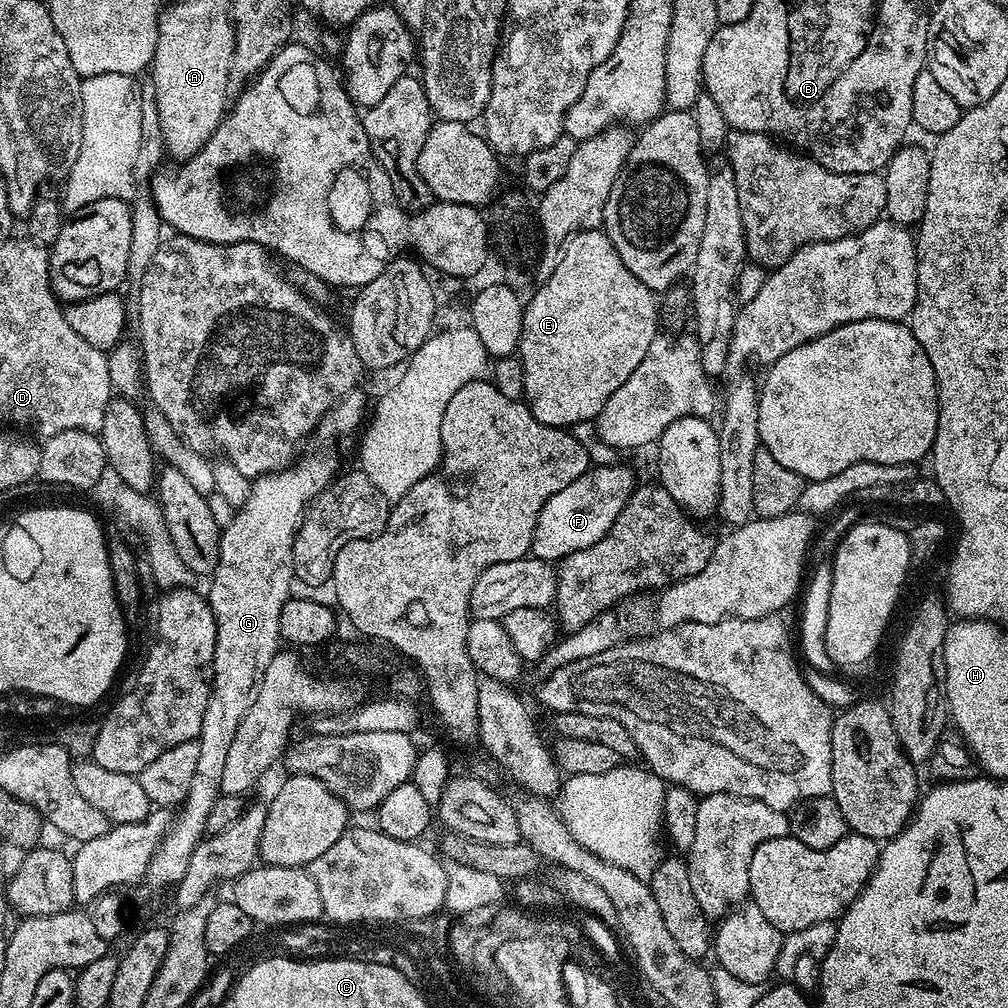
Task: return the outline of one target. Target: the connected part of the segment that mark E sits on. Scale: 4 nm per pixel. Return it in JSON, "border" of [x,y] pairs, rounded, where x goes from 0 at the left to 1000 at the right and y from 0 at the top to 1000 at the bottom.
{"border":[[[595,226],[571,231],[560,243],[550,272],[535,285],[528,299],[520,302],[514,346],[514,356],[521,371],[519,396],[534,419],[563,427],[568,424],[566,421],[590,418],[605,391],[633,367],[633,359],[641,355],[645,339],[653,332],[653,298],[646,286],[621,268],[621,260],[613,256],[613,248],[609,248],[605,236]]]}

